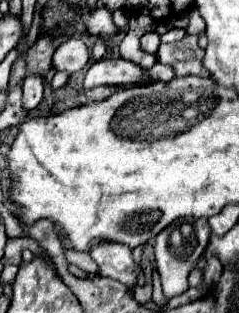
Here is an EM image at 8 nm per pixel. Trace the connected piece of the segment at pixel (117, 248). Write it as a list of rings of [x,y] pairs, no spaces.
[[[96,243],[90,251],[92,259],[100,265],[100,275],[118,279],[126,287],[138,285],[140,267],[134,263],[132,249],[122,243]]]

